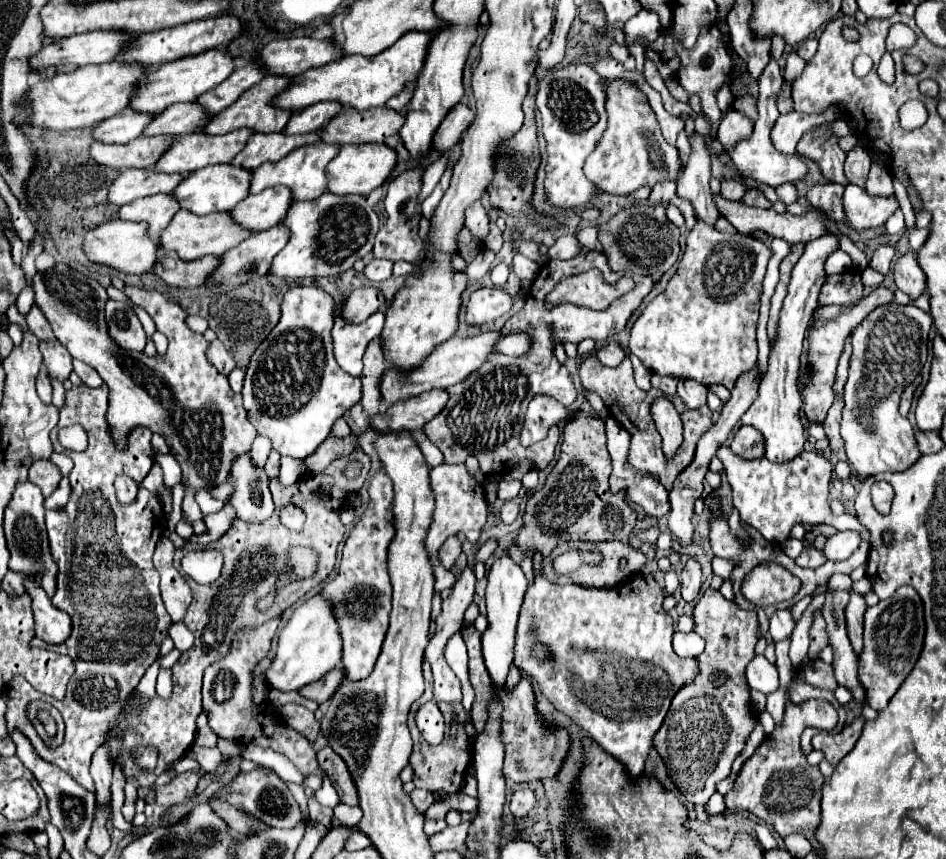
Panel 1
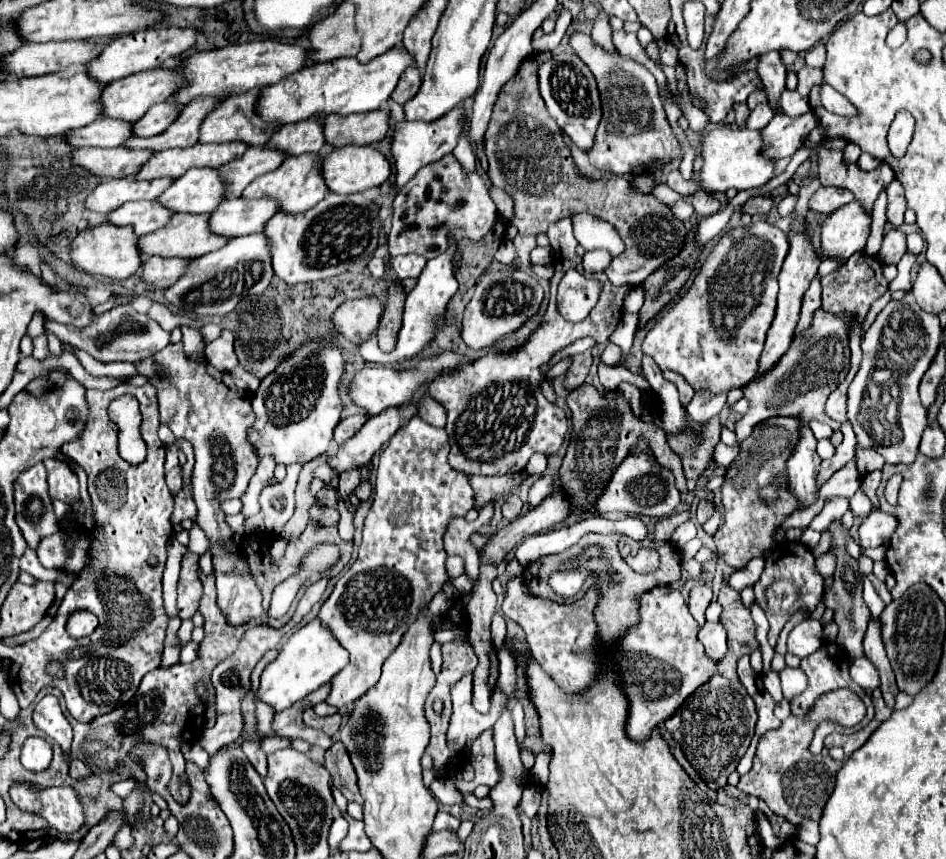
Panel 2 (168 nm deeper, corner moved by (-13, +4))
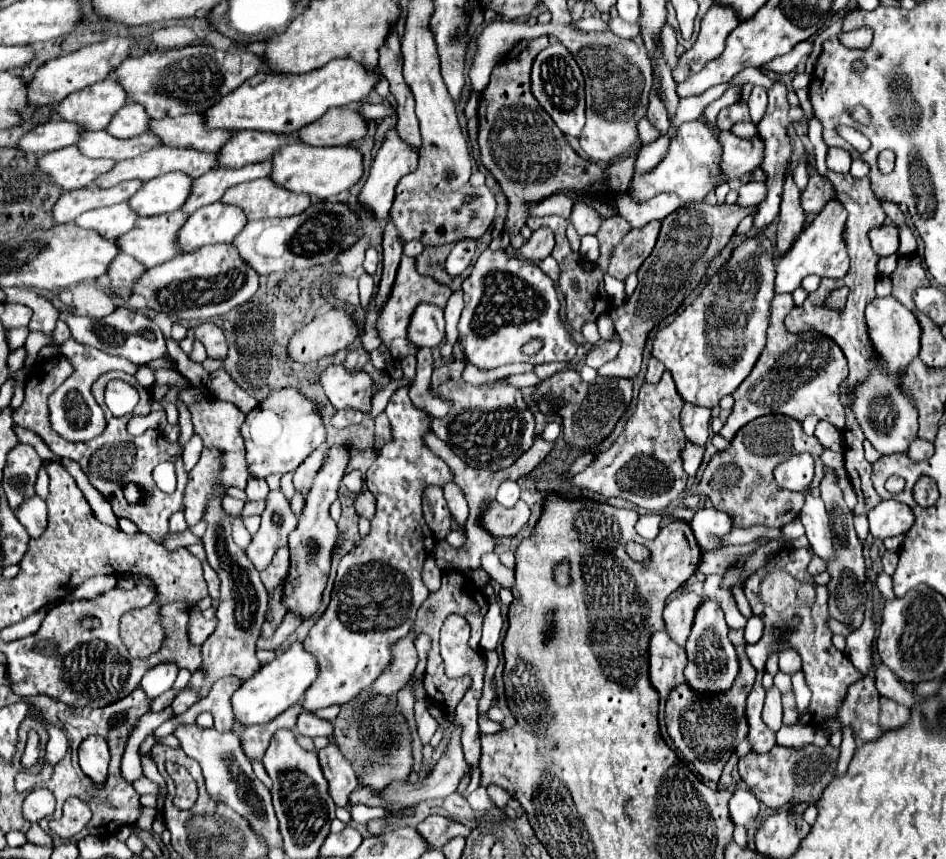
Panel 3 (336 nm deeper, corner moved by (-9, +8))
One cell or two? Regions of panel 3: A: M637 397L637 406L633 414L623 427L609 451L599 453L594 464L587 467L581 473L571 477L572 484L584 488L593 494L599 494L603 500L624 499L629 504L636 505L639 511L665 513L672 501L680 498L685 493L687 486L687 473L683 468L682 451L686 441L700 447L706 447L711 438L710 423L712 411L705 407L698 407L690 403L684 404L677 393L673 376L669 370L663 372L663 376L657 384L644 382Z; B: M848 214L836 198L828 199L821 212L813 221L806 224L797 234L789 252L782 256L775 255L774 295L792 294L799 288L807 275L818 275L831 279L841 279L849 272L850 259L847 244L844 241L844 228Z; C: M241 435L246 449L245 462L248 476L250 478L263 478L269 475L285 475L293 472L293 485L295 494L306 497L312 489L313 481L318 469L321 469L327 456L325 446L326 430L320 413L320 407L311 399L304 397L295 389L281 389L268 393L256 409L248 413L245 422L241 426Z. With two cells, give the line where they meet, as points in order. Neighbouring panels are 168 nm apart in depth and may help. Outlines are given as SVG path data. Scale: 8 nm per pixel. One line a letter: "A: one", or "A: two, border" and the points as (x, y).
A: two, border (684, 404), (679, 413), (679, 424), (686, 440)
B: one
C: two, border (323, 444), (308, 457), (294, 472)

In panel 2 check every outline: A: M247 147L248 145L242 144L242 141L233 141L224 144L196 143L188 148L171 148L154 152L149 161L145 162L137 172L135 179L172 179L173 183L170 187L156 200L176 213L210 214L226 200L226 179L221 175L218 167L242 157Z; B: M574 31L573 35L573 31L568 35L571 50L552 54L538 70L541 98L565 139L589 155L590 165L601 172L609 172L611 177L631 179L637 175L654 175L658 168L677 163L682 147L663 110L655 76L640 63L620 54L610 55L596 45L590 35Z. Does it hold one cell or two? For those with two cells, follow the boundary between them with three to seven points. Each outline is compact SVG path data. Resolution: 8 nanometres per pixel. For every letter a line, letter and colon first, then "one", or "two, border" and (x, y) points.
A: two, border (217, 168), (189, 168), (173, 180)
B: two, border (570, 50), (584, 62), (596, 80), (600, 96), (602, 113), (593, 144), (587, 153)

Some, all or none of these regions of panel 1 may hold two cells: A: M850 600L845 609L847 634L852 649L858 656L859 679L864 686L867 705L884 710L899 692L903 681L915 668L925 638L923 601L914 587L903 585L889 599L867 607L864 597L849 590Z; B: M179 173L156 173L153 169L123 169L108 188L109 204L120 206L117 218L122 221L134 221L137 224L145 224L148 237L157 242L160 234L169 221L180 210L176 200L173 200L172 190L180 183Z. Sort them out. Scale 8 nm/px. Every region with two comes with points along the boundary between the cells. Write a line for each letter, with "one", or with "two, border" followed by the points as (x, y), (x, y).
A: two, border (867, 607), (864, 612), (862, 629), (862, 652), (859, 656)
B: two, border (170, 194), (159, 192), (120, 206)

